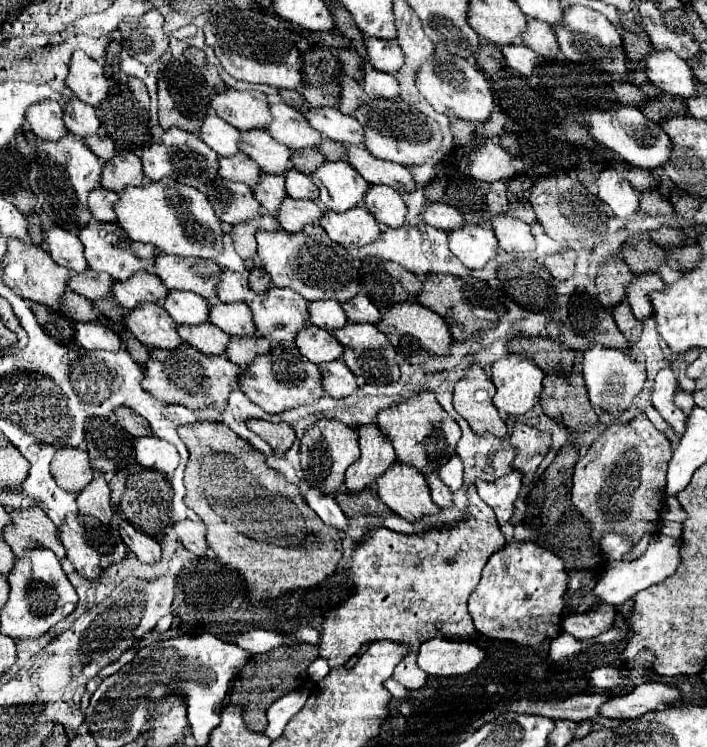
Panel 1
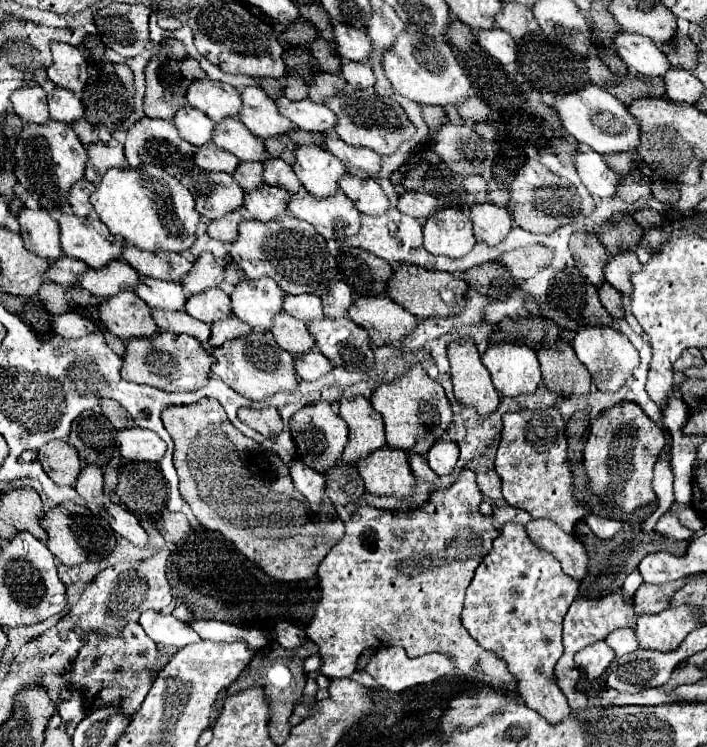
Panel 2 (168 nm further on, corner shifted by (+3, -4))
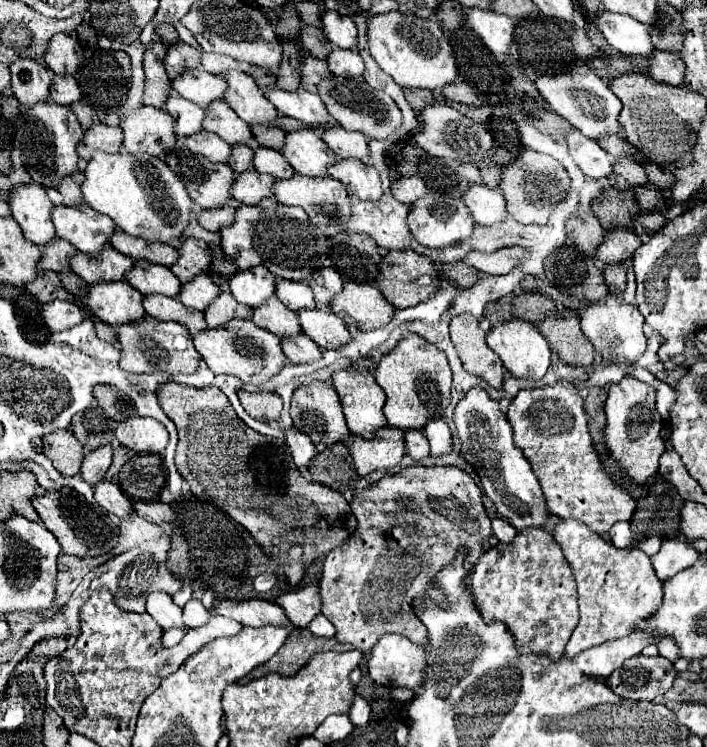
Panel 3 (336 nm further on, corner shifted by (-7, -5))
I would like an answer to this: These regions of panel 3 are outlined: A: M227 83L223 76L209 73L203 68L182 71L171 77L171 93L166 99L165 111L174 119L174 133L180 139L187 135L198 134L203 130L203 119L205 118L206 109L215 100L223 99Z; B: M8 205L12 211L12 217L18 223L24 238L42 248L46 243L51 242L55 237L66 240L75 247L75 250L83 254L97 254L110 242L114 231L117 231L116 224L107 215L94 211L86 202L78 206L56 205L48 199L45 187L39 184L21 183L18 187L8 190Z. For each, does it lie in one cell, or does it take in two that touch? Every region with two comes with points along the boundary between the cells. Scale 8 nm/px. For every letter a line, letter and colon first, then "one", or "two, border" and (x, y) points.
A: two, border (172, 92), (195, 102), (205, 110)
B: two, border (55, 206), (51, 211), (51, 222), (57, 236)

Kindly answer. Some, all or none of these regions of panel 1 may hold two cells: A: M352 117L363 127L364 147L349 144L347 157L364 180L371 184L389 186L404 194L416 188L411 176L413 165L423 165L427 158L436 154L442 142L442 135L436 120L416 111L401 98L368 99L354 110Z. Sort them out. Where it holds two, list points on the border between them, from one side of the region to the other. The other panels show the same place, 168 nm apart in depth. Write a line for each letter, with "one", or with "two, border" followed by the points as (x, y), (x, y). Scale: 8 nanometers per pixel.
A: two, border (363, 147), (377, 157), (389, 159), (410, 167)

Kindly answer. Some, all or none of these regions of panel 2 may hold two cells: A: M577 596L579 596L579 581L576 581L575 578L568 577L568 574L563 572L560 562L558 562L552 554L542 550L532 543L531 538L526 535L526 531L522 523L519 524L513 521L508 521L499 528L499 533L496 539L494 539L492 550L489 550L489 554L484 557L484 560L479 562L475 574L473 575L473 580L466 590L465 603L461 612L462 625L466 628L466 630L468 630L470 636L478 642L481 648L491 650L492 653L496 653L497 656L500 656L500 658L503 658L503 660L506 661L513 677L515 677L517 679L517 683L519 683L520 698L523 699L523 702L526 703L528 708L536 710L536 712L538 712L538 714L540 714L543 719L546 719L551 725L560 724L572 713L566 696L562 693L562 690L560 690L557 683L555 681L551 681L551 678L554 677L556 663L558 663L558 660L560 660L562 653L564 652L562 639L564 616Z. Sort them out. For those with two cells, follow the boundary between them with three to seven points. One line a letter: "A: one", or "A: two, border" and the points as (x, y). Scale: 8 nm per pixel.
A: one

